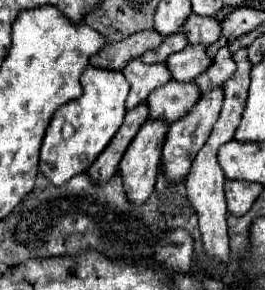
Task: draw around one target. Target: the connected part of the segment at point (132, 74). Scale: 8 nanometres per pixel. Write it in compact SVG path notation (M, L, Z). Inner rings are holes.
M140 59L130 61L130 65L126 65L122 69L122 75L130 83L130 93L128 93L128 99L126 99L126 111L144 103L146 97L154 89L158 89L158 87L162 87L170 81L170 71L166 69L166 63L146 65Z

